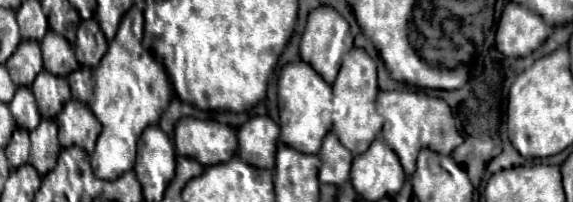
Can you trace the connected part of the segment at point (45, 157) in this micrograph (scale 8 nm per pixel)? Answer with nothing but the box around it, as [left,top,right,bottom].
[30,119,60,175]

